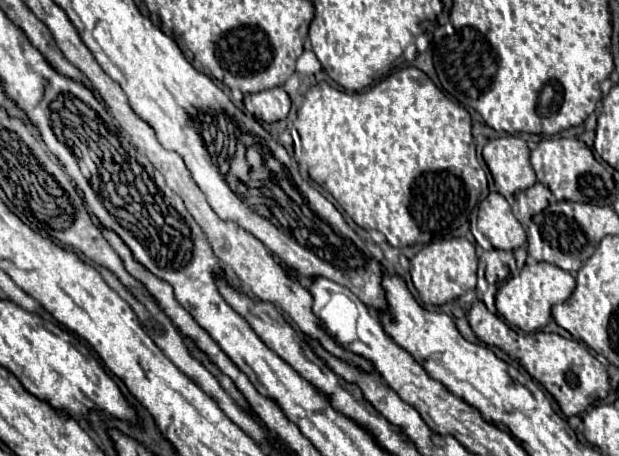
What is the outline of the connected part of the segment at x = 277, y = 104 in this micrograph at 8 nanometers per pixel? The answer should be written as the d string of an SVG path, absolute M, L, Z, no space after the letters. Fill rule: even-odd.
M275 87L244 96L245 109L263 122L277 122L286 118L291 100L282 87Z

